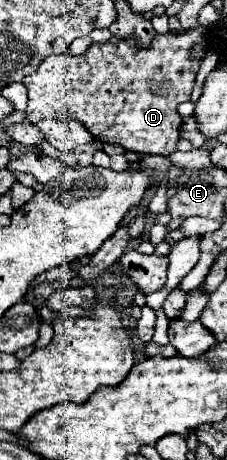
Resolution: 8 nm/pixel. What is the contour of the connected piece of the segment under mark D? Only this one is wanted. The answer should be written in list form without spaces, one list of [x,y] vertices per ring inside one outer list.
[[[204,29],[156,35],[156,43],[152,43],[148,51],[140,51],[140,47],[132,47],[132,43],[110,39],[108,43],[94,43],[84,55],[48,57],[32,75],[26,75],[22,79],[28,89],[28,107],[24,111],[26,121],[32,125],[42,119],[80,121],[94,135],[94,139],[102,143],[116,143],[134,153],[168,157],[176,151],[182,129],[182,117],[178,115],[176,107],[182,101],[190,101],[196,71],[200,67],[200,61],[190,59],[190,51],[194,43],[206,45],[204,35]]]

